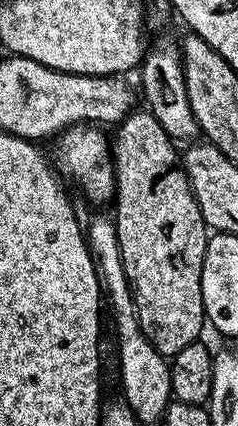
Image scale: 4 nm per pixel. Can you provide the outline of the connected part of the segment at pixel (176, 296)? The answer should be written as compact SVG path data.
M135 111L130 116L119 121L112 133L112 160L114 163L114 199L112 202L112 220L116 227L116 235L120 243L120 255L124 263L126 278L130 284L130 290L134 292L134 306L138 312L138 322L144 331L144 335L156 347L156 351L163 357L170 359L174 354L188 347L193 341L198 340L201 324L206 320L204 311L204 299L202 298L202 268L204 267L204 251L208 240L208 230L204 219L200 215L200 207L196 203L196 195L190 186L190 180L186 174L186 169L182 165L179 150L174 150L175 142L166 134L164 127L151 115L149 111Z

